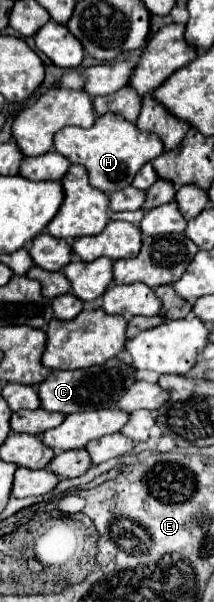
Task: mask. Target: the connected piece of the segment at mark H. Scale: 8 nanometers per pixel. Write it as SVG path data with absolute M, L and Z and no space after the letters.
M107 113L97 117L95 125L89 129L83 127L65 127L55 133L53 147L57 153L69 159L73 165L83 165L89 173L91 187L113 193L131 185L137 171L161 155L161 141L151 133L137 133L137 127L123 117L115 117L115 113Z

